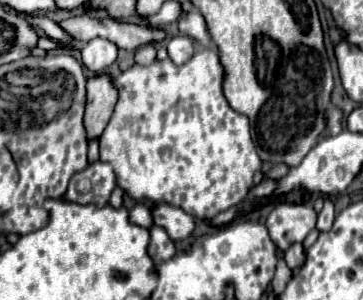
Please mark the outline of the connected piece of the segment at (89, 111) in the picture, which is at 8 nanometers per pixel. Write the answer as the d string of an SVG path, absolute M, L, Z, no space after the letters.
M97 74L87 78L87 108L85 108L85 126L89 140L99 138L105 130L119 92L115 90L111 74Z

